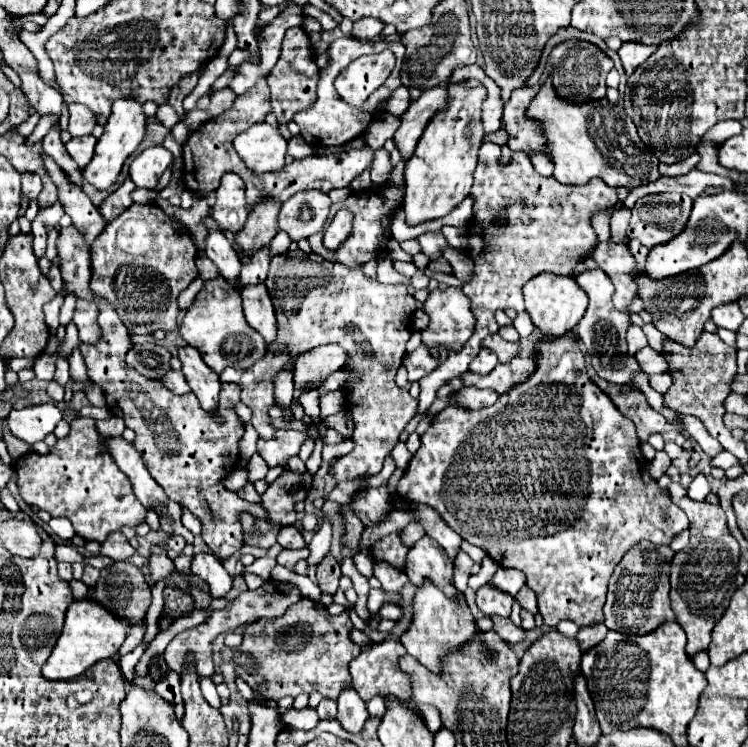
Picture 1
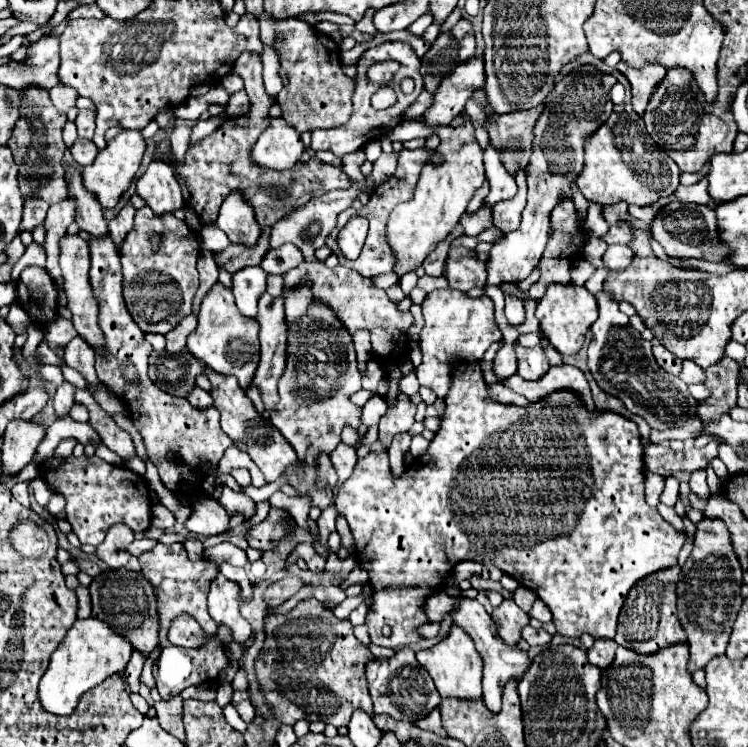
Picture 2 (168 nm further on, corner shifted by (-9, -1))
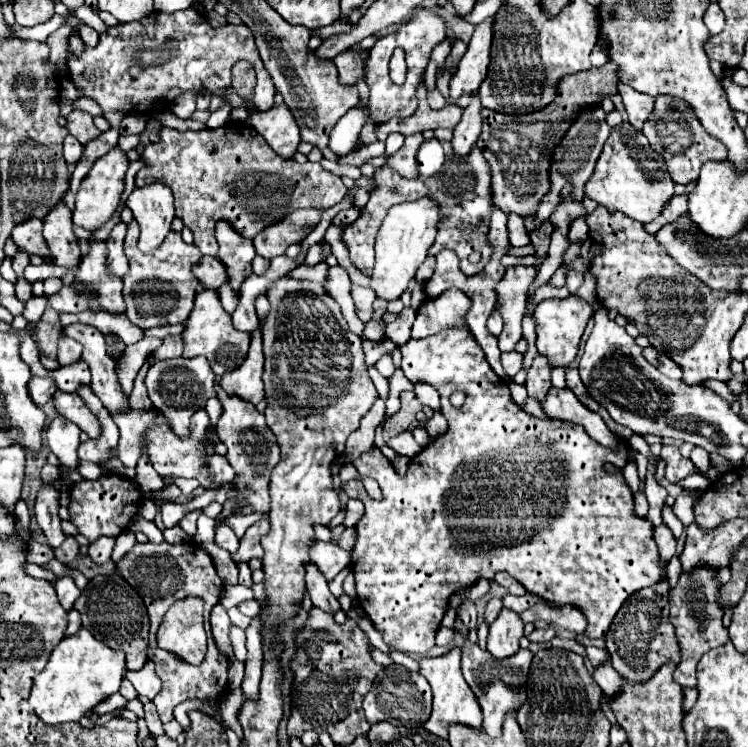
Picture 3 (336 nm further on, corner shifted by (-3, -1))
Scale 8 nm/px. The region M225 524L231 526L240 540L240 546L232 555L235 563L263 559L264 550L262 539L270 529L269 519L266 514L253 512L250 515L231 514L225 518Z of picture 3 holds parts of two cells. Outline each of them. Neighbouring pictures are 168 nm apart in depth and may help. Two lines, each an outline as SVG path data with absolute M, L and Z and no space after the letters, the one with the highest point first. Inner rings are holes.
M253 512L250 515L231 514L229 517L225 518L225 524L231 526L231 529L235 532L236 536L240 540L244 536L249 526L252 526L265 516L266 514L259 512Z
M267 515L252 526L249 526L244 536L240 539L239 548L232 555L233 561L235 563L249 563L253 558L263 559L264 550L262 539L268 534L269 529L270 523Z

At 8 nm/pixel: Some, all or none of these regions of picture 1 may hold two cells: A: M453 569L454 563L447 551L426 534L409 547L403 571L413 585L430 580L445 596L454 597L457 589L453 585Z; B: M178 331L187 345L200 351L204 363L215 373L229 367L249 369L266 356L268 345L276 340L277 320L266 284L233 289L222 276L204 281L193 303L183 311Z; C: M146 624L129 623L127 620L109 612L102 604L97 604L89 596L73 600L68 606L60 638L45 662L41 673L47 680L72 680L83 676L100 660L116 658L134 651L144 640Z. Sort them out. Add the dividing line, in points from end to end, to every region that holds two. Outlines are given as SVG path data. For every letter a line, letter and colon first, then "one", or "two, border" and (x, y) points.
A: one
B: two, border (239, 289), (242, 300), (242, 314), (267, 345)
C: two, border (130, 623), (125, 638), (117, 650), (118, 655)

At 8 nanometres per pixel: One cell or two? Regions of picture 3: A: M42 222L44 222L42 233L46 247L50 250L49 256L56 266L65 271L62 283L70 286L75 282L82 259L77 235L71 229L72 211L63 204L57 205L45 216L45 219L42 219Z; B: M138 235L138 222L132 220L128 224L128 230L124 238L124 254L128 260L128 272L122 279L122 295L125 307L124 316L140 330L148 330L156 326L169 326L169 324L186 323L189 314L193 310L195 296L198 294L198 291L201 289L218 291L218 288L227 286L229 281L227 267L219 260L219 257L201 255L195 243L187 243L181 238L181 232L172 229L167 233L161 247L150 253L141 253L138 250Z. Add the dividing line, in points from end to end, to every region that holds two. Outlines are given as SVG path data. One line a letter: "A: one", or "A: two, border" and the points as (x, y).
A: one
B: two, border (202, 255), (193, 266), (193, 274), (198, 279), (201, 288)

